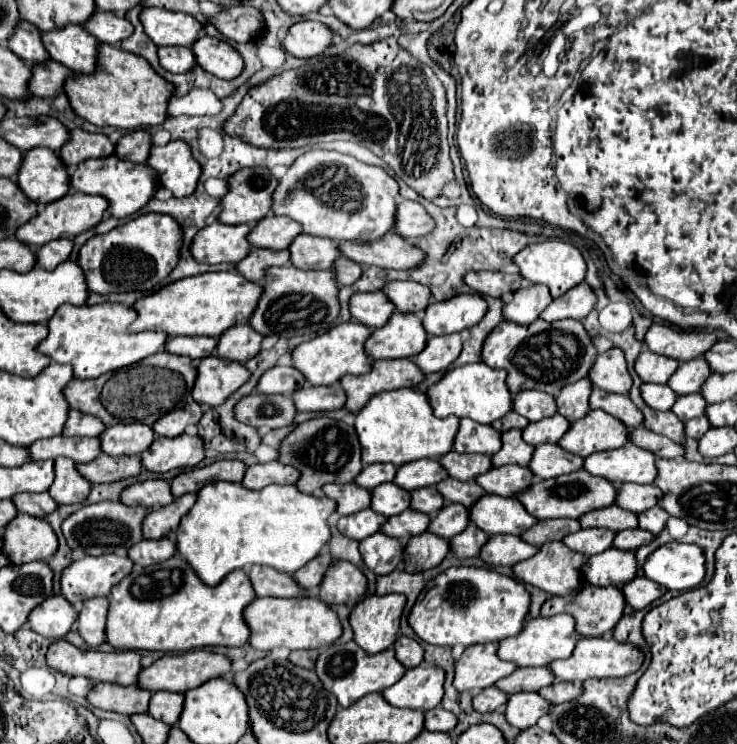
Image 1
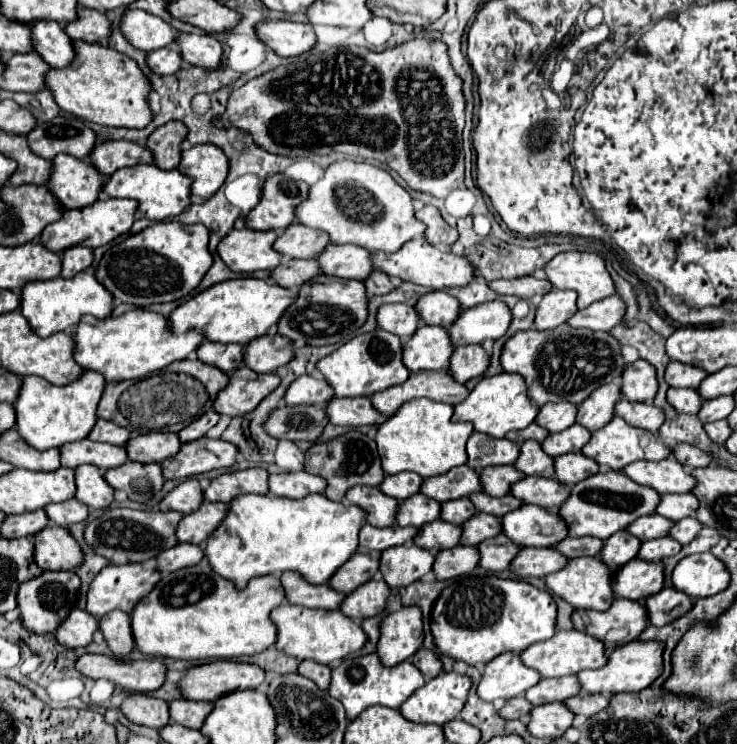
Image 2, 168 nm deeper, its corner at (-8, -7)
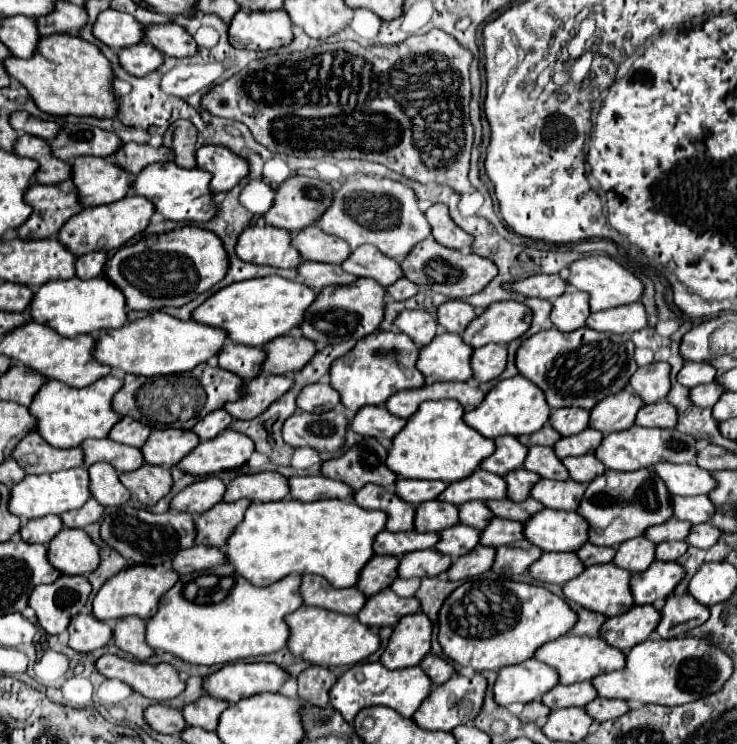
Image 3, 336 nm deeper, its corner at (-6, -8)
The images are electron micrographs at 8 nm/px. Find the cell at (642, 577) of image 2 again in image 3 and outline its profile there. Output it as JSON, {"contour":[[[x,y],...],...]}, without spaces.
{"contour":[[[653,561],[643,573],[633,573],[631,589],[637,605],[655,603],[657,599],[667,599],[673,589],[685,579],[685,567],[679,563]]]}

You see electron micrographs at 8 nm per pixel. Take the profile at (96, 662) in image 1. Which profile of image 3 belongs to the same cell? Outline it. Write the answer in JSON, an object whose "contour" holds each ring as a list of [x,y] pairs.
{"contour":[[[107,653],[97,661],[97,669],[101,675],[119,679],[153,701],[169,701],[185,691],[185,683],[179,679],[177,669],[169,663],[151,665]]]}

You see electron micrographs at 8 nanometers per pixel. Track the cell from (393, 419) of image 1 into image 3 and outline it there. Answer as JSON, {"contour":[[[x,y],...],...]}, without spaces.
{"contour":[[[427,401],[415,415],[407,419],[405,429],[393,439],[387,465],[399,477],[407,479],[439,479],[455,483],[469,477],[483,459],[495,453],[495,441],[479,435],[463,421],[463,407],[459,401]]]}

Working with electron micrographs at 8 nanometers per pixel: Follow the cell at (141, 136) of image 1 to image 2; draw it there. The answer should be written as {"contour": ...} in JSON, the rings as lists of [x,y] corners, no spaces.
{"contour":[[[167,122],[165,126],[153,130],[145,144],[153,154],[153,164],[163,170],[173,170],[179,164],[179,144],[185,140],[185,136],[187,128],[181,122]]]}

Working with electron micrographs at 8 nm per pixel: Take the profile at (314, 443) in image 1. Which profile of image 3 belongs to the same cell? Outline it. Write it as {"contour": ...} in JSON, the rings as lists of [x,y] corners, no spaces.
{"contour":[[[363,439],[337,459],[323,463],[323,475],[351,485],[355,491],[367,483],[389,487],[397,475],[387,467],[387,449],[377,439]]]}

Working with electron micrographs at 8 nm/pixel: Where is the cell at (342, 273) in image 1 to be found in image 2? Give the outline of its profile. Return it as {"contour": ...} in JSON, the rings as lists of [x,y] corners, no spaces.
{"contour":[[[373,270],[373,274],[369,274],[369,278],[363,280],[367,294],[369,296],[377,296],[377,294],[387,294],[395,288],[395,284],[391,282],[391,278],[379,270]]]}

